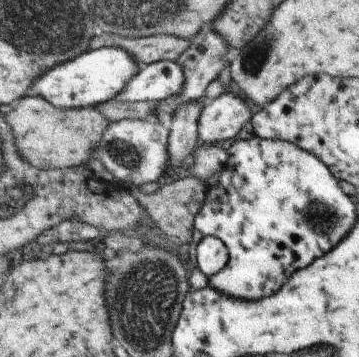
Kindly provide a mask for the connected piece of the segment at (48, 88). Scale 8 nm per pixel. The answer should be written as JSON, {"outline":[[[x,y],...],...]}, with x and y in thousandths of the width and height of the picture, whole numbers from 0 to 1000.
{"outline":[[[281,132],[267,140],[251,140],[223,151],[195,174],[156,179],[100,218],[84,235],[81,266],[128,275],[145,297],[184,305],[214,305],[240,300],[265,300],[318,280],[329,263],[340,263],[345,241],[357,241],[362,218],[373,218],[390,202],[384,174],[373,162],[323,132]]]}

